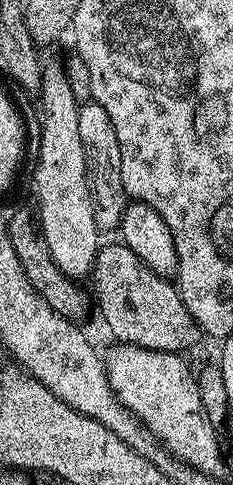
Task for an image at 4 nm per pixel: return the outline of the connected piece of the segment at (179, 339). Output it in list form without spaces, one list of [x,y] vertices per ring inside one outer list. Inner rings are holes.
[[[102,244],[91,272],[92,296],[105,317],[113,317],[113,333],[118,342],[164,353],[181,353],[199,338],[199,330],[191,311],[183,303],[181,293],[170,278],[155,275],[135,251],[125,244]]]

